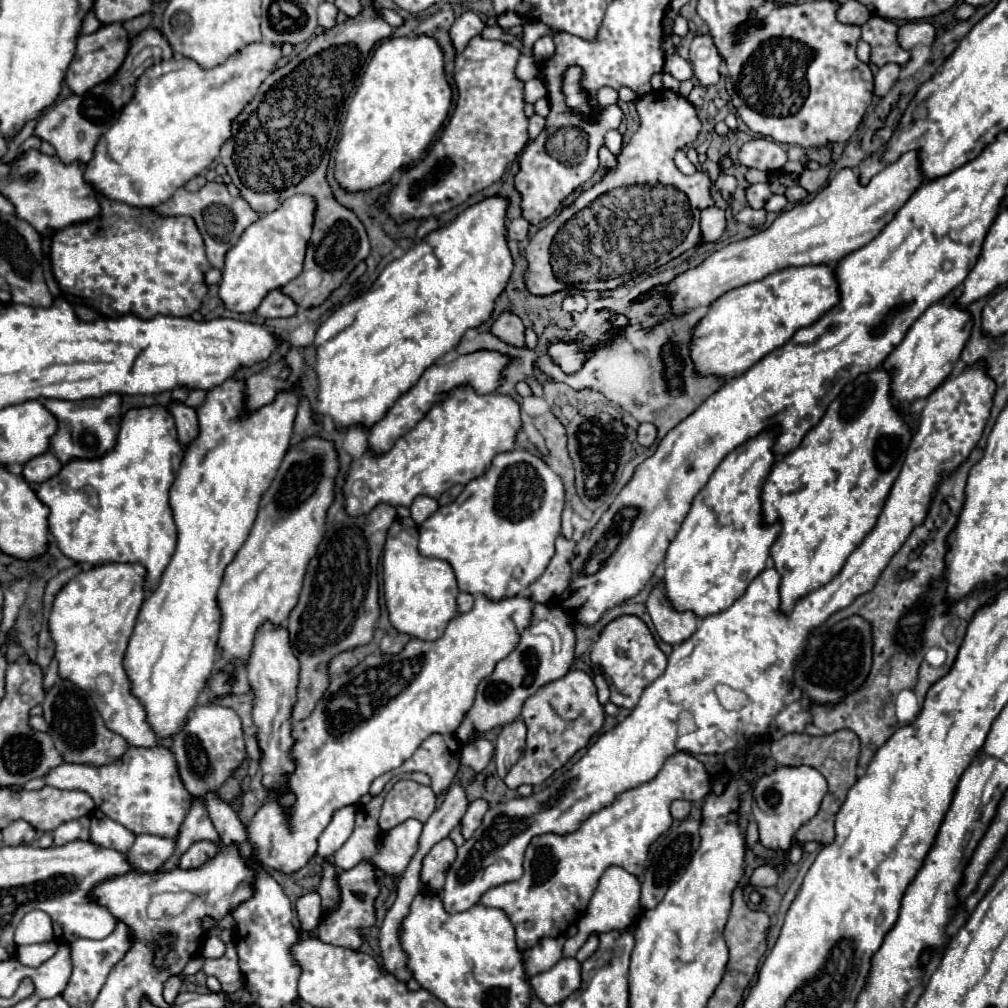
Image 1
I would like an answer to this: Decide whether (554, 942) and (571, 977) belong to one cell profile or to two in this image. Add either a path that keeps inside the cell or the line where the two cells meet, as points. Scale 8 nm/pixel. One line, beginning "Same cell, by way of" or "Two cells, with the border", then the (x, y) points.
Two cells, with the border (529, 980), (536, 974), (543, 973), (543, 971), (548, 971), (549, 969), (551, 969), (551, 967), (554, 967), (564, 956)

